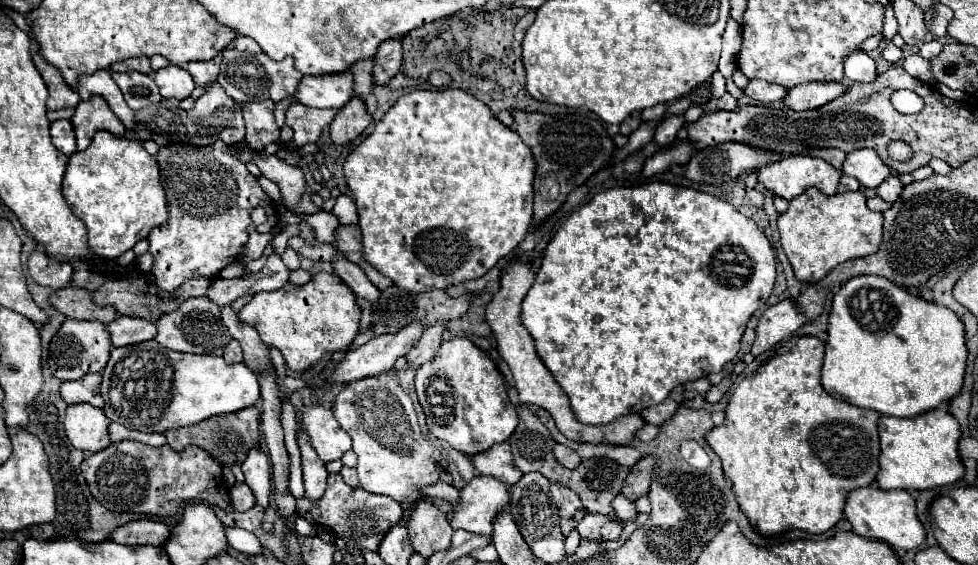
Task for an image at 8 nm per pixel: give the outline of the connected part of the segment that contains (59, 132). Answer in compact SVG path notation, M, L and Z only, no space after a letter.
M56 120L50 124L50 136L52 136L52 144L64 152L66 156L76 152L76 140L74 140L74 130L70 120Z

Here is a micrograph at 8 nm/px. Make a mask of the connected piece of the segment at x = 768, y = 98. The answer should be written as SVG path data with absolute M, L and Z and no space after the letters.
M750 80L750 84L746 86L744 92L746 92L752 100L762 102L762 104L768 104L768 102L776 102L776 100L786 98L788 88L782 88L782 86L778 86L778 84L768 84L768 82L764 82L764 80Z

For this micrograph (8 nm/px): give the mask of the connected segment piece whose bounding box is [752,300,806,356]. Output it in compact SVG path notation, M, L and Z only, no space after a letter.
M782 300L770 306L756 326L756 340L752 344L752 354L758 356L770 350L778 342L782 342L788 334L798 330L802 324L806 324L806 314L796 306L794 300Z

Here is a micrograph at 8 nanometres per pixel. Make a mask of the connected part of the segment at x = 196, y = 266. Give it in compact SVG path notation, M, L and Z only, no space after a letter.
M216 140L210 146L190 146L190 144L168 144L158 150L156 162L160 166L160 182L166 192L168 202L168 220L160 226L156 226L150 236L150 254L154 256L152 274L164 292L176 290L184 280L192 276L218 276L218 272L232 264L238 258L240 248L248 242L250 236L250 216L256 206L262 206L266 210L268 220L254 230L264 234L272 232L272 228L278 224L278 216L274 210L272 200L268 194L260 188L256 176L248 172L248 168L234 156L228 154L228 146Z

